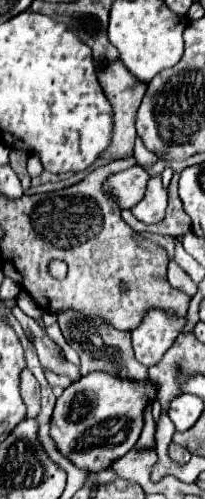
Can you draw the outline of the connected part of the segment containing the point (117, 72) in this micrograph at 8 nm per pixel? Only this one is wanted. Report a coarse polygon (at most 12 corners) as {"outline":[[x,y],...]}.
{"outline":[[122,62],[98,70],[112,106],[112,142],[102,158],[132,156],[146,84]]}

